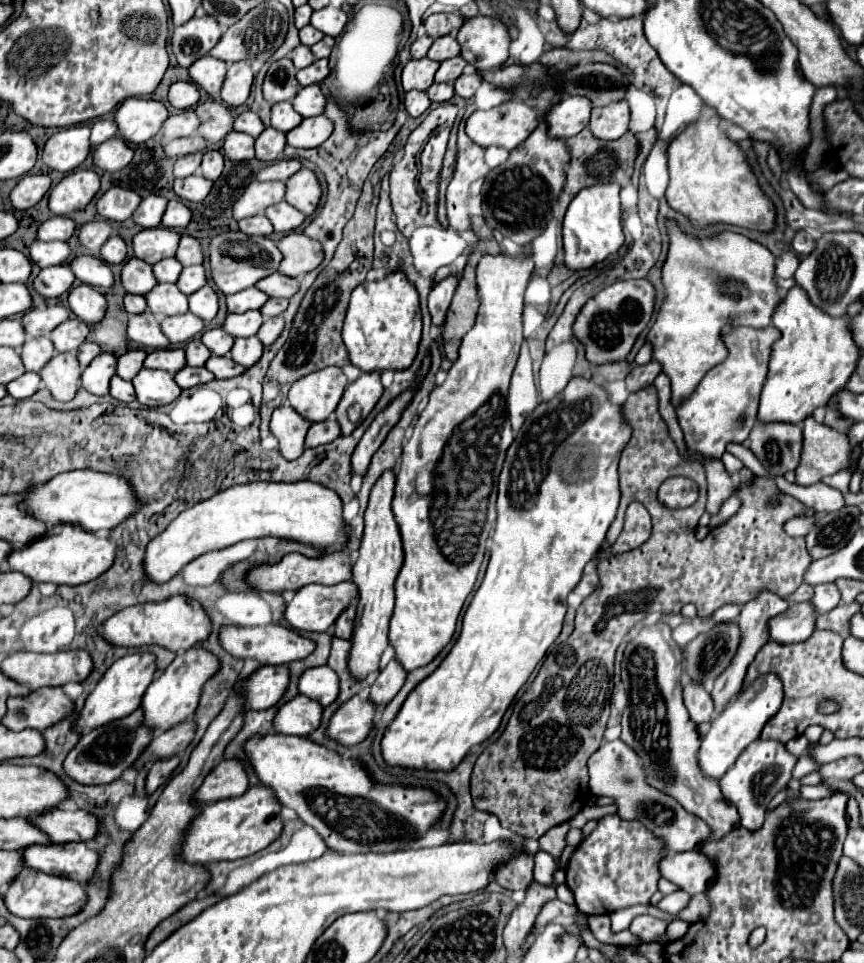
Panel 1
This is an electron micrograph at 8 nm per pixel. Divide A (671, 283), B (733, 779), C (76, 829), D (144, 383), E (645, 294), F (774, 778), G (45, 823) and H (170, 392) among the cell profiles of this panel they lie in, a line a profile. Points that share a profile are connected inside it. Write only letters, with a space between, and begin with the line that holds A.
A
B F
C G
D H
E

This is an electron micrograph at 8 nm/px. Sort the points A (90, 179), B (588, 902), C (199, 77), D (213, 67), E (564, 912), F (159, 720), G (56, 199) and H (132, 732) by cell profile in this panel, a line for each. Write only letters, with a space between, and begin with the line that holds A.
A G
B
C D
E
F
H

